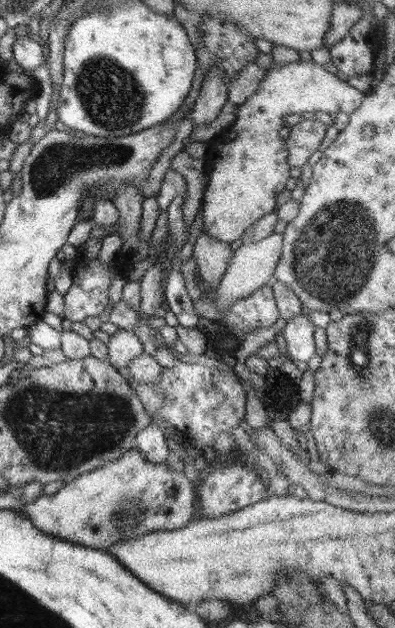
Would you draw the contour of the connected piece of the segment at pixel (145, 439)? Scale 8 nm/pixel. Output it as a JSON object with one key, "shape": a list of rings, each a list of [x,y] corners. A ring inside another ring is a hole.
{"shape":[[[149,424],[140,429],[136,435],[136,449],[153,463],[164,463],[169,455],[166,430],[162,426]]]}

